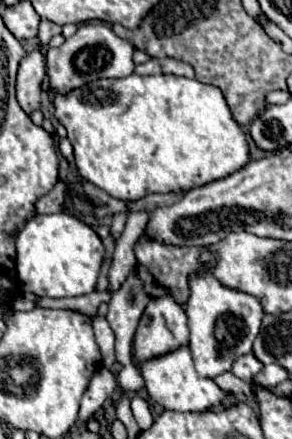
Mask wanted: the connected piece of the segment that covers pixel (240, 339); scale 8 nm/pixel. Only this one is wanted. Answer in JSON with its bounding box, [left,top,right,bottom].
[187,273,263,379]

